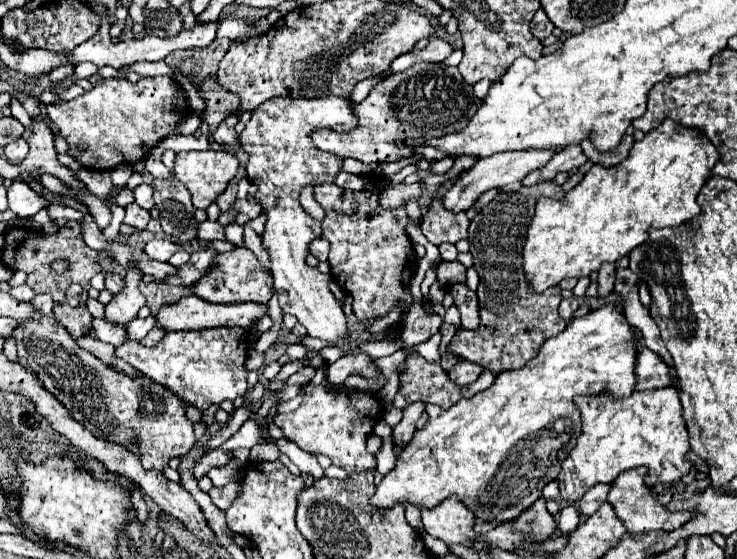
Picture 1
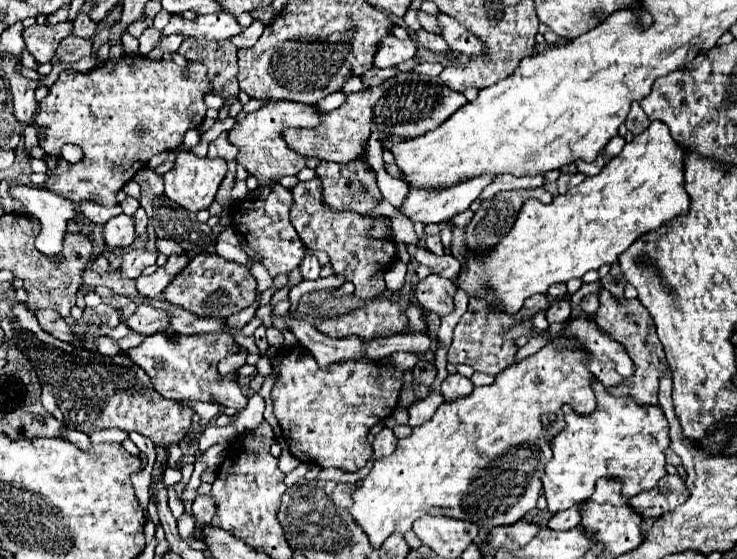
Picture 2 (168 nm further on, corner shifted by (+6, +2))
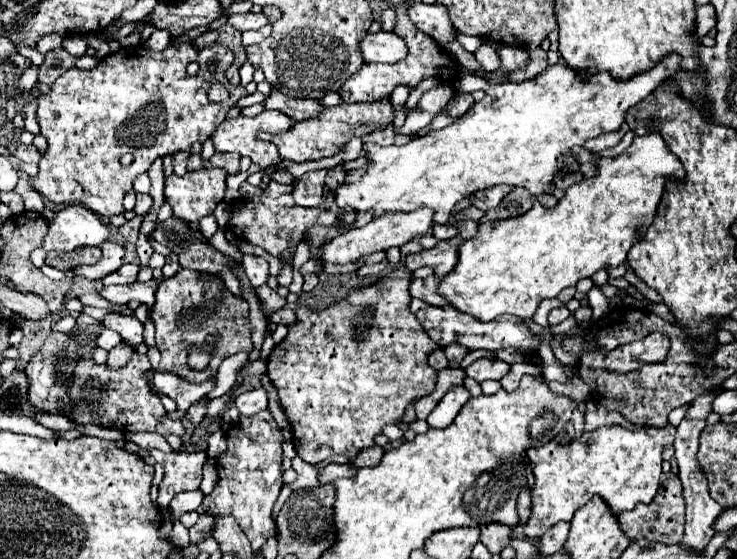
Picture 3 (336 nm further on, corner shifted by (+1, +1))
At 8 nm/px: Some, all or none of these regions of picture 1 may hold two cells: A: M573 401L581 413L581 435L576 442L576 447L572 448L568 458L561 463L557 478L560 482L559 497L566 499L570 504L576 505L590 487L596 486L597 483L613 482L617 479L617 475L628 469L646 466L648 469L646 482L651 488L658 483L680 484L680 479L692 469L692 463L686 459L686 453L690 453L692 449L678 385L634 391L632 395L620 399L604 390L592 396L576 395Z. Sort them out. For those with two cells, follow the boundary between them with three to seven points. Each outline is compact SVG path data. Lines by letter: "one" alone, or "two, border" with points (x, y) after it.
A: one

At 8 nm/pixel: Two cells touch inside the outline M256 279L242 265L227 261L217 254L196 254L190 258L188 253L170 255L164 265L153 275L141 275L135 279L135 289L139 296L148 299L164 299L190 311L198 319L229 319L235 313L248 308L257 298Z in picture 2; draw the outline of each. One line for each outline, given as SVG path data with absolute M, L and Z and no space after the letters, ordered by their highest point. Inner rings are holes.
M188 253L183 255L170 255L164 265L157 268L153 275L141 275L135 279L135 289L139 296L148 297L148 299L160 299L162 291L170 284L173 277L176 277L189 260Z
M196 254L189 258L188 265L172 278L162 291L161 298L172 305L182 307L198 319L229 319L235 313L248 308L257 298L256 279L242 265L227 261L217 254Z

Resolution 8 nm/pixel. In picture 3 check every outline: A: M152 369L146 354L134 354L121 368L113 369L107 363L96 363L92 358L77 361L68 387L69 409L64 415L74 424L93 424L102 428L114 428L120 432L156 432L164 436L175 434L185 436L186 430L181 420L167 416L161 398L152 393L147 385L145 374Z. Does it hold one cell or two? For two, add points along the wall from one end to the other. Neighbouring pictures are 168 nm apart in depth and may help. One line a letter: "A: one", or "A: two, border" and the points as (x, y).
A: one

